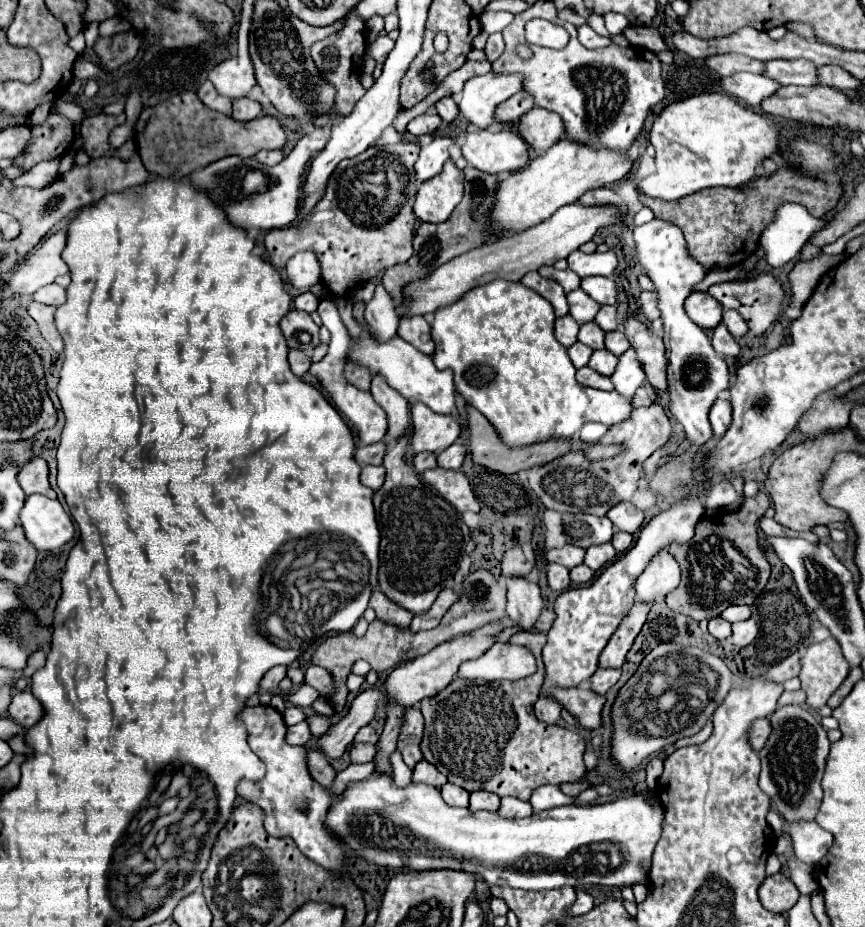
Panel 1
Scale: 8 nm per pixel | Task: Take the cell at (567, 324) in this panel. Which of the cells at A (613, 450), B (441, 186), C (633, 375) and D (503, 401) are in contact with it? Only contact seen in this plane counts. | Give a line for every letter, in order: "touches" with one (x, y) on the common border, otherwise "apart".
A: apart
B: apart
C: apart
D: touches (556, 337)

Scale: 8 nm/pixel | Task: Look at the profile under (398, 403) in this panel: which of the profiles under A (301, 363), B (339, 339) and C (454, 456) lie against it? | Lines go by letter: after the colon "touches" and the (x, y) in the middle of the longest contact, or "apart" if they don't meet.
A: apart
B: touches (383, 409)
C: apart

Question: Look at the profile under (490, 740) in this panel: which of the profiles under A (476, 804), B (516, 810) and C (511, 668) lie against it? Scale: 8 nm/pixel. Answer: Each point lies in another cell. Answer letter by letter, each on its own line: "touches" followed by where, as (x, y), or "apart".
A: touches (487, 791)
B: touches (515, 797)
C: touches (485, 680)

